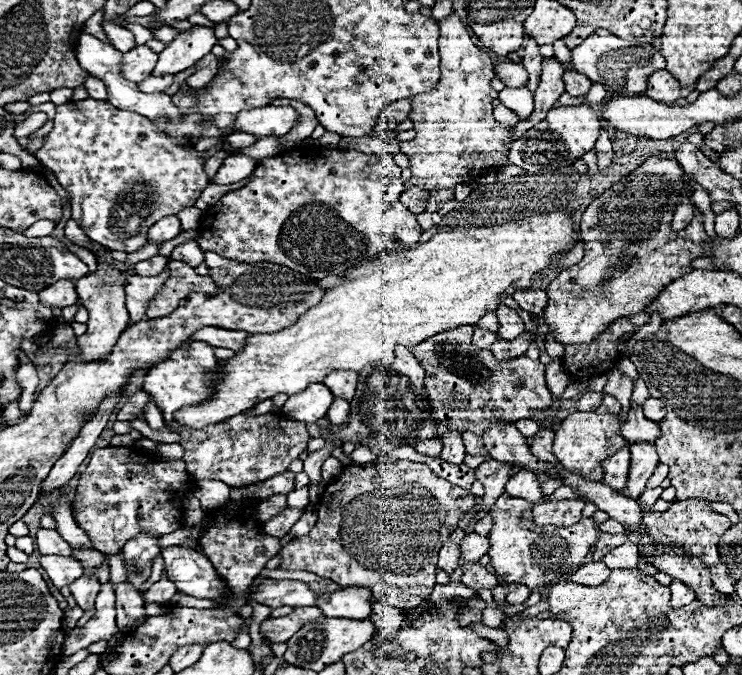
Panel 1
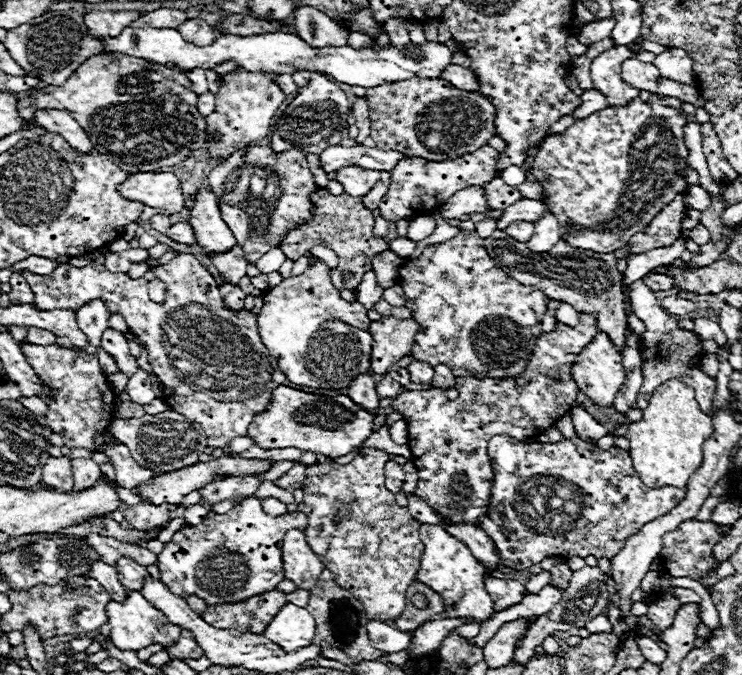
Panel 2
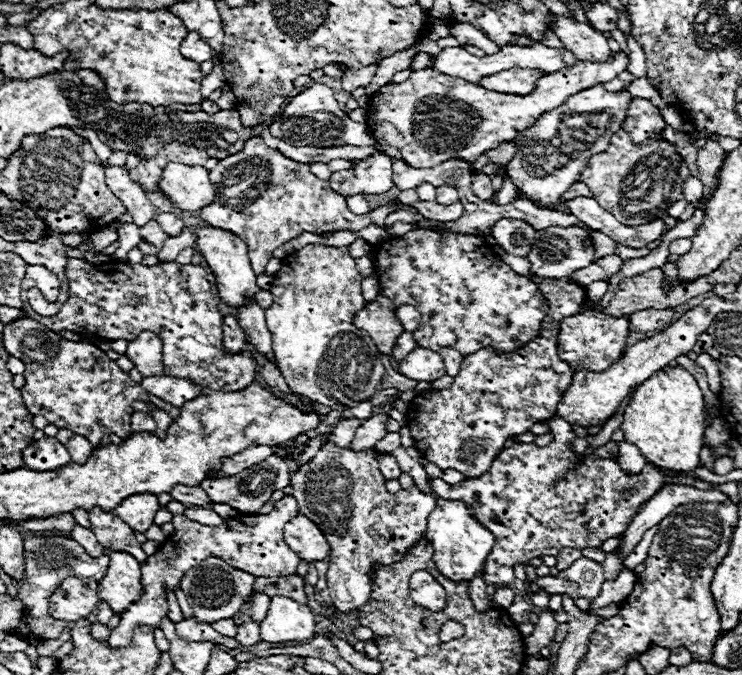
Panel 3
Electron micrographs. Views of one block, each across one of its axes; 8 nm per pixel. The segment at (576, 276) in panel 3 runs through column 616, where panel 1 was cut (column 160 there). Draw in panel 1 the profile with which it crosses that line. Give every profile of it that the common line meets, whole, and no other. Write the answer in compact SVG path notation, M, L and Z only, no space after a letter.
M154 256L150 260L142 260L138 264L134 264L134 270L140 274L140 276L156 276L162 272L162 268L166 266L168 258L164 256Z

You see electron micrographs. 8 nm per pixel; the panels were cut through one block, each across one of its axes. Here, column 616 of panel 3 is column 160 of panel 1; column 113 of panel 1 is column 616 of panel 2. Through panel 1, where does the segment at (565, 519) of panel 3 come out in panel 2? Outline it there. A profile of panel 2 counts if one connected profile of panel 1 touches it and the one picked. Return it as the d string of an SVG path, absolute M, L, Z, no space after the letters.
M494 436L488 442L488 454L494 466L494 486L488 514L480 520L480 528L494 540L504 562L516 570L526 570L550 556L586 558L592 554L596 558L612 558L622 550L624 542L632 534L636 534L644 524L668 514L686 496L686 488L646 488L636 474L628 452L616 446L602 452L596 444L580 438L556 444L524 444L510 436Z

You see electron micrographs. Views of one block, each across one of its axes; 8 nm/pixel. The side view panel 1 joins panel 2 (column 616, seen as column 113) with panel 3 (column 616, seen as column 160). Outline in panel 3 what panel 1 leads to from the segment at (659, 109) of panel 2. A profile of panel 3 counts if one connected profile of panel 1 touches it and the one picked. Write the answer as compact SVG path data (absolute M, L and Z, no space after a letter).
M620 128L610 140L608 150L590 158L580 180L586 182L586 186L590 186L592 198L604 210L614 214L618 222L628 226L638 226L666 214L662 208L666 202L662 198L662 184L670 168L686 168L684 160L670 142L650 140L644 144L632 144L630 136Z

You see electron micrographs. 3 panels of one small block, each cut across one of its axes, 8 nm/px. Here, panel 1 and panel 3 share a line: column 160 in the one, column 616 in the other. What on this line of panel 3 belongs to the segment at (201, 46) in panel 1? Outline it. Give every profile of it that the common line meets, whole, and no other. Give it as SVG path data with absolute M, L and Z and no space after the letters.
M614 52L606 62L578 60L568 68L540 78L538 90L534 90L534 94L526 94L526 98L498 94L478 84L424 68L412 72L410 78L400 84L382 86L372 94L366 124L378 142L398 148L412 168L432 168L448 158L474 162L480 154L500 146L502 142L512 142L516 134L526 130L544 110L558 108L566 98L578 94L578 90L616 78L616 74L626 70L628 62L630 58L624 52Z

